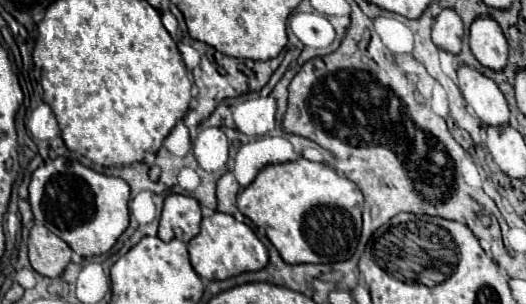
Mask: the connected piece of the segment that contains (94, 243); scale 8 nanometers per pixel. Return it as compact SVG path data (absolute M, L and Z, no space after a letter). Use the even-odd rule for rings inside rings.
M65 157L43 163L29 183L35 223L45 225L81 257L103 255L115 245L119 235L129 227L129 199L131 189L121 177L97 173Z

